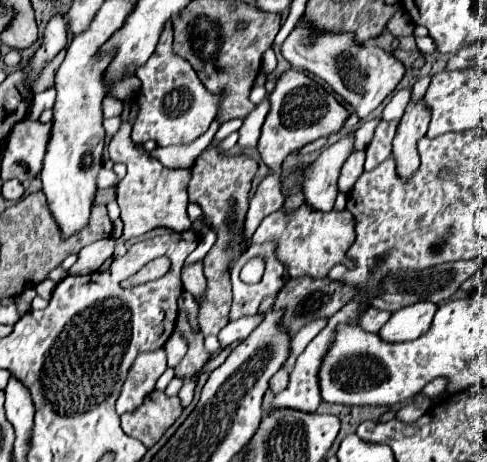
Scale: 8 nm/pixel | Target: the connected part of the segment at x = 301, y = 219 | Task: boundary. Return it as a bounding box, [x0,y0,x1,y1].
[251,206,355,278]

